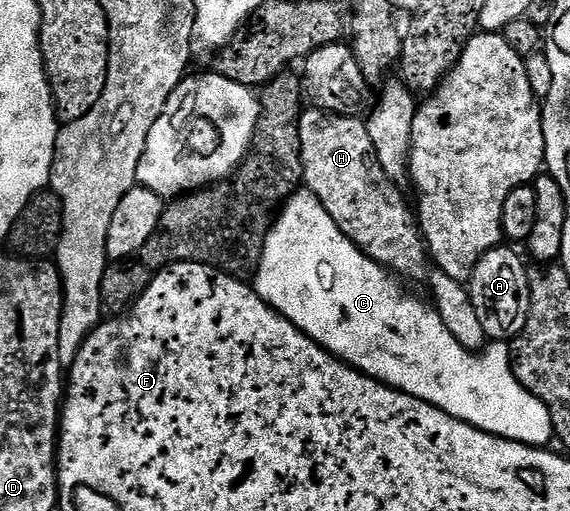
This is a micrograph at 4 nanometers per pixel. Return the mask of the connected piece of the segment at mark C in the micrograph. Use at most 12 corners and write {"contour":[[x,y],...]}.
{"contour":[[309,190],[252,285],[329,354],[478,430],[551,445],[511,347],[478,353]]}

